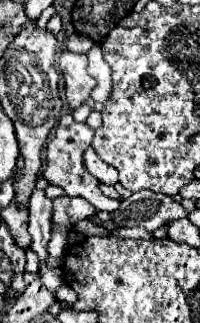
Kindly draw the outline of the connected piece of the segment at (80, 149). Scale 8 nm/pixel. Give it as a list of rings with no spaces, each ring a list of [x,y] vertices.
[[[66,113],[60,117],[52,139],[46,145],[46,169],[42,173],[42,177],[50,183],[50,185],[58,185],[66,191],[66,195],[74,197],[84,197],[86,201],[90,201],[96,211],[116,211],[120,201],[118,199],[110,199],[100,191],[100,181],[96,177],[92,177],[86,167],[84,167],[84,151],[90,147],[94,137],[94,129],[88,127],[86,123],[76,123],[72,113]]]

